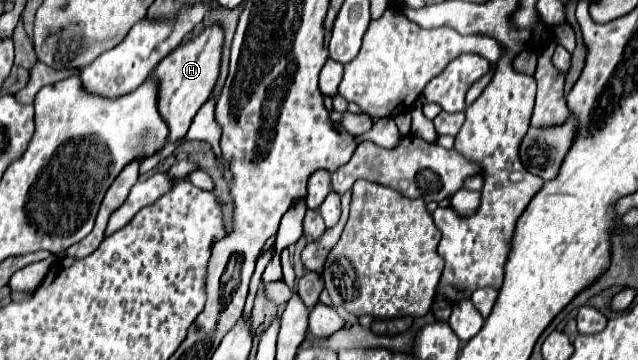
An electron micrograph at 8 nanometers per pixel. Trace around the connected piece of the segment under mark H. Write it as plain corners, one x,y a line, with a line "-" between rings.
210,27
196,39
180,45
174,49
164,61
156,65
152,71
152,77
160,83
158,87
158,113
168,125
168,143
178,143
186,137
188,127
198,113
198,109
208,101
210,91
218,77
218,65
220,65
220,53
222,53
222,41
224,33
220,27

